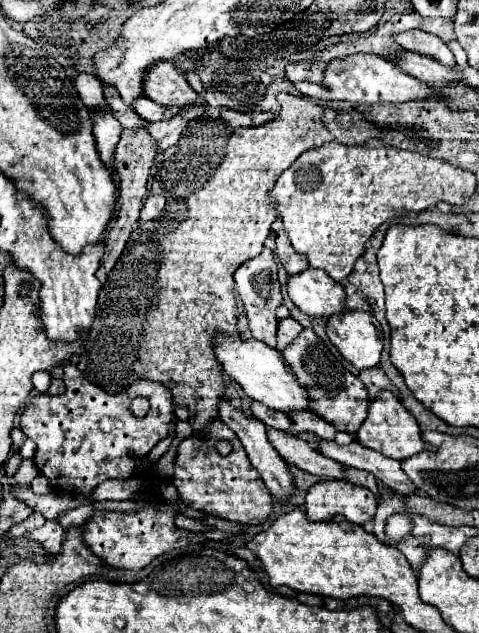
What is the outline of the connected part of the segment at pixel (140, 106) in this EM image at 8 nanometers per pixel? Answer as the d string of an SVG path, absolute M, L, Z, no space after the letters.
M148 97L136 99L136 103L134 103L132 107L134 107L134 111L136 111L142 119L146 119L146 121L168 121L168 119L172 119L172 115L174 115L172 109L168 109L168 107L164 107L164 105L156 105L156 103L150 101Z

